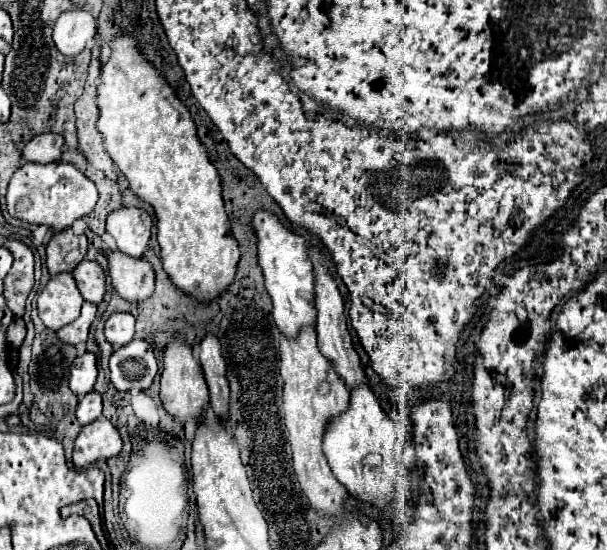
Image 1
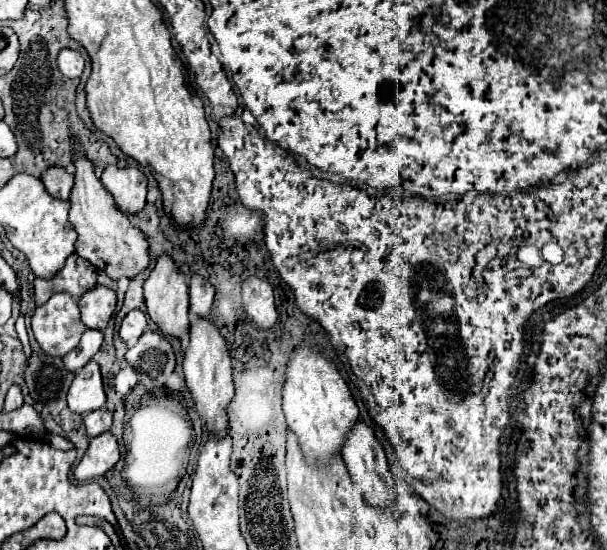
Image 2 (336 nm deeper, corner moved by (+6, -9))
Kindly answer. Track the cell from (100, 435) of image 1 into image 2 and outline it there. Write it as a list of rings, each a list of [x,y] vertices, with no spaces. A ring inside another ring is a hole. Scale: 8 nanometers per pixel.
[[[102,433],[90,439],[90,445],[74,469],[76,481],[88,481],[92,477],[100,477],[110,471],[120,459],[118,441],[112,433]]]

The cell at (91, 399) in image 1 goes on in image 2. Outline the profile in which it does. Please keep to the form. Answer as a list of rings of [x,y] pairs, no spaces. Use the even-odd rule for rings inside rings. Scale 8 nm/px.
[[[96,409],[92,413],[88,413],[84,417],[84,425],[86,425],[86,433],[88,437],[96,437],[104,431],[110,431],[112,425],[112,413],[106,409]]]

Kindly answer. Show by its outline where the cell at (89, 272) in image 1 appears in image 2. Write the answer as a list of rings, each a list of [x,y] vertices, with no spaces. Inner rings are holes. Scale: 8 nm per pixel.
[[[96,285],[78,299],[78,307],[88,329],[104,329],[116,309],[116,293],[110,287]]]

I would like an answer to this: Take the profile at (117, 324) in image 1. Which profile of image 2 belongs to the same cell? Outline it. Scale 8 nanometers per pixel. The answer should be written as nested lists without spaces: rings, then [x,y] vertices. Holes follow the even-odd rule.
[[[138,309],[130,311],[130,313],[124,317],[124,321],[122,321],[118,333],[120,333],[120,337],[124,339],[124,343],[126,343],[128,347],[132,347],[132,345],[140,339],[140,335],[142,335],[144,329],[146,329],[146,321],[148,321],[148,317],[146,317],[142,311],[138,311]]]

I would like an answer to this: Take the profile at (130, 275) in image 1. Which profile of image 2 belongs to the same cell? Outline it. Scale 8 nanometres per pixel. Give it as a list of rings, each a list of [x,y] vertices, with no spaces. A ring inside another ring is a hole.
[[[76,147],[74,165],[76,165],[76,173],[74,173],[74,187],[70,195],[70,203],[72,203],[70,223],[78,233],[78,241],[74,245],[76,253],[88,259],[98,271],[102,271],[102,263],[104,263],[104,273],[114,281],[122,277],[128,277],[128,279],[136,277],[150,265],[146,237],[142,235],[138,227],[130,223],[126,213],[120,213],[120,209],[116,209],[112,197],[104,189],[102,181],[94,175],[94,167],[82,155],[80,147]]]

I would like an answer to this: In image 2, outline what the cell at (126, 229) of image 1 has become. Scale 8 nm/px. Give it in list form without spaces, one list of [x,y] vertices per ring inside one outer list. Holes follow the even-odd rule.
[[[114,165],[106,167],[102,173],[102,183],[106,191],[114,197],[116,207],[122,213],[134,217],[146,205],[146,177],[134,167],[118,169]]]

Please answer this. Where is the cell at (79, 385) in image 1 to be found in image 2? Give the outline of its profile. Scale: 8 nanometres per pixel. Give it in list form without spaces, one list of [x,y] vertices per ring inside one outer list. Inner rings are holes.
[[[88,361],[74,377],[68,389],[68,407],[74,413],[90,413],[104,405],[106,395],[102,387],[102,375],[96,361]]]

